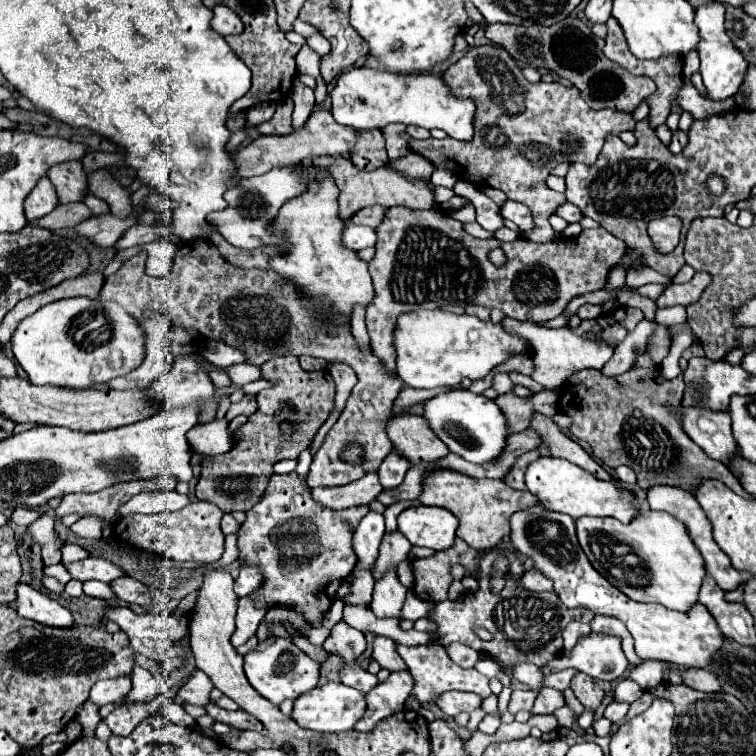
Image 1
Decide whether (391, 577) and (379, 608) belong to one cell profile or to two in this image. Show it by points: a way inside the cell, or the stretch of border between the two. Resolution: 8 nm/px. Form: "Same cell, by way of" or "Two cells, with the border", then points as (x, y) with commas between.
Same cell, by way of (386, 593)

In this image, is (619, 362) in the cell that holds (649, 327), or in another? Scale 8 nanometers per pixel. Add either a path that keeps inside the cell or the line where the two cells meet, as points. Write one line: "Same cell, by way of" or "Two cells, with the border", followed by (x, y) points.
Same cell, by way of (628, 343)

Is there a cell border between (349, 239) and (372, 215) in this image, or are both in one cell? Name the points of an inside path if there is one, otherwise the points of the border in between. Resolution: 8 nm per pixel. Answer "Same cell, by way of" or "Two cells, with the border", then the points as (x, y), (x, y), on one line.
Two cells, with the border (348, 224), (354, 223), (355, 225), (364, 225), (372, 227), (373, 229), (377, 229)

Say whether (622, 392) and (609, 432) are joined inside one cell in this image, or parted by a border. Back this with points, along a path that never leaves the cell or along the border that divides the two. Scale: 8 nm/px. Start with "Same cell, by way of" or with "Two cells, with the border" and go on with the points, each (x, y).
Same cell, by way of (618, 412)

